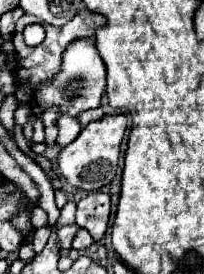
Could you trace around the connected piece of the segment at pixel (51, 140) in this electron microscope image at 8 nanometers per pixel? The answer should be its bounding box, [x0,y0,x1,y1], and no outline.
[33,39,105,147]

